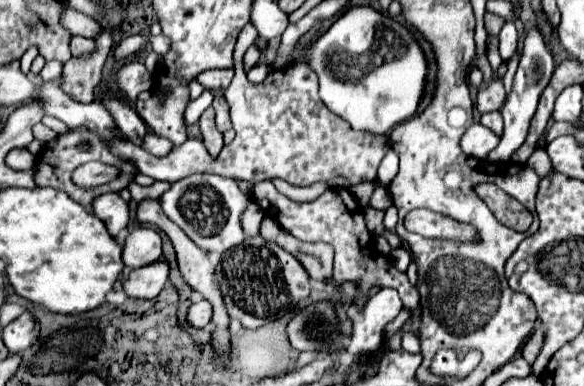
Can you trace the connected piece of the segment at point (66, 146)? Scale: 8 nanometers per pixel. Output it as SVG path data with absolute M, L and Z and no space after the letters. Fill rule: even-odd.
M78 127L78 129L70 129L70 131L64 133L64 135L58 135L54 141L50 141L50 143L44 145L42 155L36 157L34 181L36 181L38 187L54 187L54 189L66 191L66 193L68 193L74 201L78 201L86 211L92 211L92 199L96 199L96 197L100 197L100 195L104 195L104 193L118 193L118 191L126 189L126 187L132 183L134 175L136 175L136 169L132 167L132 163L130 163L130 161L122 161L118 155L110 153L108 143L106 143L106 139L104 139L102 135L96 135L94 131L88 131L88 127ZM80 141L88 141L88 143L92 145L92 149L90 149L90 151L80 151L80 149L78 149L78 143L80 143ZM88 161L102 161L102 163L108 163L108 165L116 165L116 167L122 169L122 175L120 175L118 179L114 179L112 183L108 183L106 189L104 189L104 187L100 187L100 189L82 189L82 187L76 187L76 185L72 183L72 179L70 179L70 177L72 177L72 171L74 171L76 167L80 167L82 163L88 163Z

